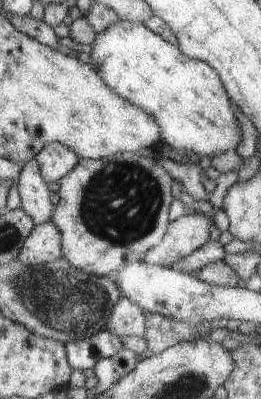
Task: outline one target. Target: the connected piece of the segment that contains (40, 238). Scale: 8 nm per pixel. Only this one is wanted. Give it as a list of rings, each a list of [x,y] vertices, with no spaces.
[[[50,221],[35,224],[17,259],[25,266],[37,266],[61,257],[61,233]]]

